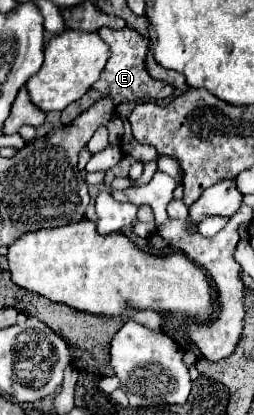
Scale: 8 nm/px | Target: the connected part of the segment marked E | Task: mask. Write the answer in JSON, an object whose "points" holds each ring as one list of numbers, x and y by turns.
{"points":[[101,28,97,32,101,36,101,40,105,40,105,44,111,48,111,56,107,66,101,72,101,78,89,88,89,92,79,98,77,102,71,102,63,112,61,112,61,122,73,122,75,116,79,116,81,112,85,112,93,102,97,102,101,96,111,96,115,104,125,102,125,100,163,100,167,96,171,96,173,88,161,80,155,80,147,74,145,70,145,54,149,48,149,42,143,40,143,36,139,36,133,28,123,28,123,30,111,30,111,28]]}

